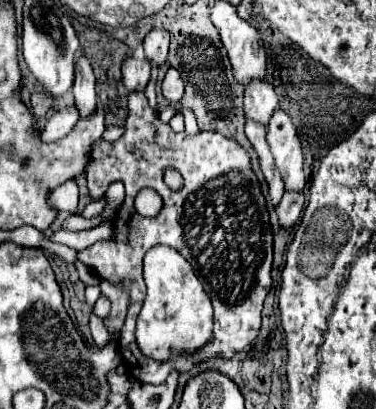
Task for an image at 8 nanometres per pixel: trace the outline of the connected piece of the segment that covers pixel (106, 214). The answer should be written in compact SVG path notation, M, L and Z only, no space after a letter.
M121 181L113 182L106 191L105 197L107 200L107 205L103 209L101 216L103 221L108 221L116 215L120 205L124 201L124 184Z

